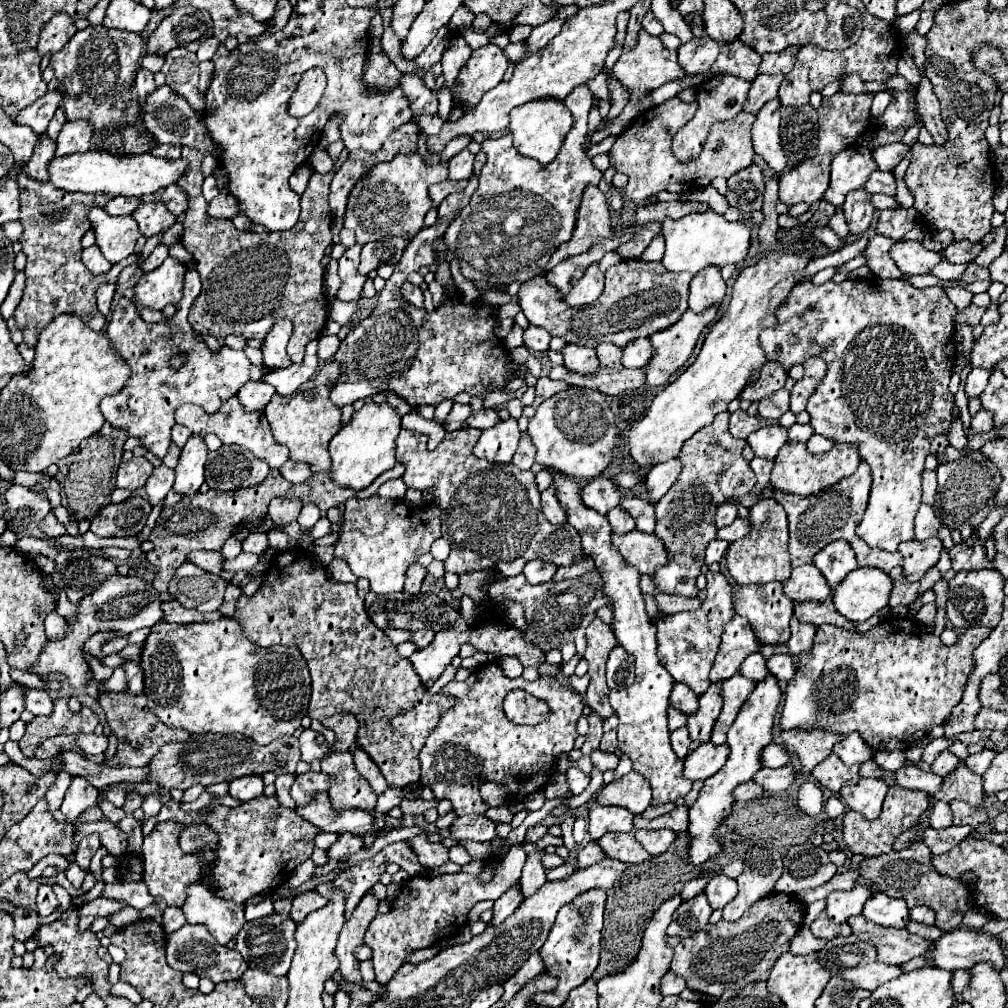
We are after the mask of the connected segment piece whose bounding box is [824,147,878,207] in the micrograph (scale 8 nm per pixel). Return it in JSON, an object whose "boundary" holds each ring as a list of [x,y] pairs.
{"boundary":[[[866,147],[858,149],[844,149],[836,155],[832,161],[832,175],[830,175],[830,187],[824,195],[832,205],[840,207],[844,203],[844,197],[848,191],[864,187],[870,173],[876,171],[878,165],[872,157],[872,151]]]}

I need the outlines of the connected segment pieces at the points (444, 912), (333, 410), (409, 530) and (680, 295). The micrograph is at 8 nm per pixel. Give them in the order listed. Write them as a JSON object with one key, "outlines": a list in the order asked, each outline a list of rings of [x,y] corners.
{"outlines":[[[[512,845],[504,855],[504,863],[492,881],[482,883],[478,875],[454,873],[454,875],[436,875],[436,877],[412,877],[392,903],[392,909],[384,915],[376,915],[370,923],[364,945],[372,949],[372,961],[376,969],[376,981],[386,985],[394,973],[406,963],[406,957],[418,949],[430,947],[440,933],[456,933],[460,927],[466,927],[468,911],[484,899],[498,899],[512,883],[520,881],[520,873],[526,861],[526,851],[522,845]]],[[[328,363],[334,367],[332,377],[326,377],[328,371],[318,371],[314,377],[306,381],[304,385],[298,387],[298,391],[294,391],[292,395],[274,395],[272,401],[268,403],[264,415],[270,421],[274,439],[282,445],[286,445],[290,449],[290,457],[296,461],[304,461],[310,465],[310,469],[314,473],[320,471],[328,471],[332,467],[330,461],[330,453],[328,453],[328,443],[330,439],[340,431],[342,421],[340,421],[340,407],[336,407],[330,401],[330,389],[336,385],[338,377],[342,375],[342,369],[338,363]]],[[[380,495],[368,499],[352,497],[346,501],[336,557],[346,559],[356,577],[366,577],[374,593],[398,593],[404,589],[406,569],[416,563],[422,553],[428,553],[438,537],[442,537],[438,503],[406,505],[404,499],[392,501]]],[[[620,261],[606,271],[606,287],[602,295],[594,303],[580,307],[580,317],[576,317],[578,307],[568,307],[566,301],[560,299],[558,289],[544,277],[522,283],[518,303],[530,325],[542,327],[550,335],[562,337],[568,343],[596,347],[598,343],[608,341],[616,347],[624,347],[638,337],[650,337],[656,331],[672,327],[672,323],[676,323],[688,309],[688,289],[690,309],[694,313],[702,313],[722,303],[726,295],[726,283],[718,267],[706,267],[704,271],[700,271],[700,275],[696,275],[694,279],[692,277],[692,273],[670,273],[662,263],[656,261]]]]}

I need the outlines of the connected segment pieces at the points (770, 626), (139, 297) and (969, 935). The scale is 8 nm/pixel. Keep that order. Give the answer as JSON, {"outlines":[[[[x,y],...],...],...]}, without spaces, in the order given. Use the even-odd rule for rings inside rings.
{"outlines":[[[[760,583],[760,585],[734,585],[734,607],[736,613],[746,617],[764,645],[780,645],[790,639],[790,617],[792,617],[792,601],[784,595],[782,583]]],[[[168,257],[156,271],[144,273],[136,285],[136,303],[160,311],[166,305],[176,305],[182,299],[184,275],[188,267],[174,257]]],[[[956,929],[956,933],[944,933],[936,941],[936,949],[926,955],[940,969],[970,969],[974,963],[990,961],[1000,971],[1006,965],[1006,955],[1002,951],[1000,939],[974,933],[972,929]]]]}

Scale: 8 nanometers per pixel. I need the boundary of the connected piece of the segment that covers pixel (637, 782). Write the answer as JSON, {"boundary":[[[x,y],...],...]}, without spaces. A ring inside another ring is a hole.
{"boundary":[[[632,771],[626,777],[604,785],[596,793],[596,803],[624,807],[630,813],[644,813],[652,803],[652,791],[648,781],[640,773]]]}

